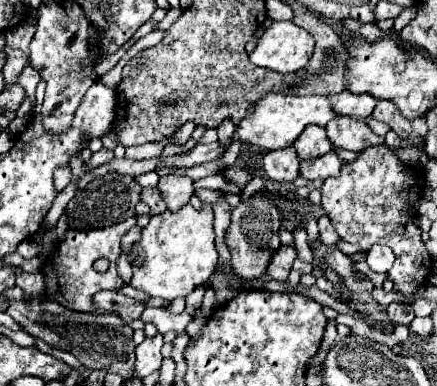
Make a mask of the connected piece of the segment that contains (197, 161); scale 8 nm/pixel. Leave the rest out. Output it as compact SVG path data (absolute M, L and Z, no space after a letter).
M209 143L209 145L195 145L195 149L191 153L187 153L185 157L167 157L163 159L157 167L193 167L193 165L201 165L213 159L219 159L223 155L225 149L219 149L217 143Z

